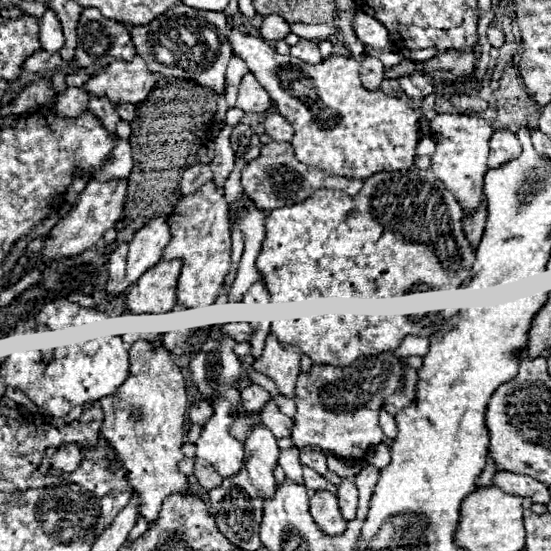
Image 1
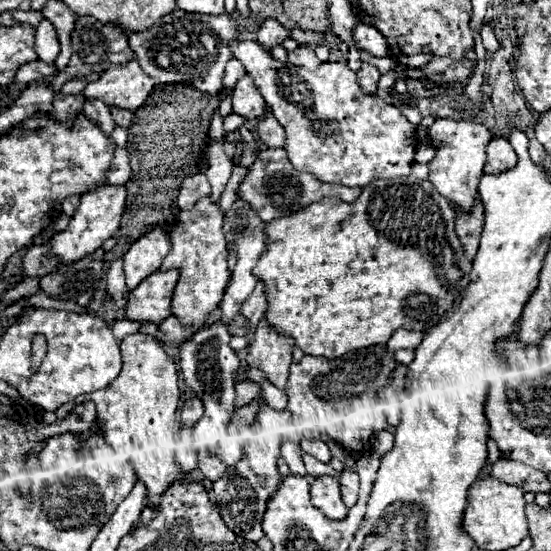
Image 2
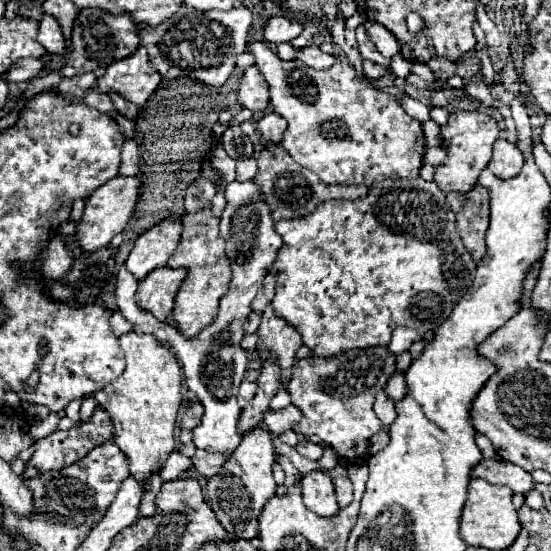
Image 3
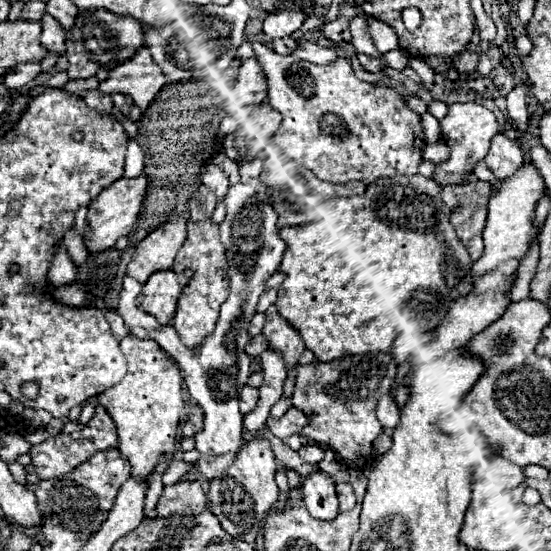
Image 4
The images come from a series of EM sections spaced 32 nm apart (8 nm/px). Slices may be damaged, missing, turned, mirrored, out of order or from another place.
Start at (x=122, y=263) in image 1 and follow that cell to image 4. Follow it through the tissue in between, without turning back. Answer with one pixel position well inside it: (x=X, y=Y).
(x=216, y=373)

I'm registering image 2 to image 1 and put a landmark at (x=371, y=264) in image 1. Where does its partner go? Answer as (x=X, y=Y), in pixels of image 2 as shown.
(x=367, y=271)

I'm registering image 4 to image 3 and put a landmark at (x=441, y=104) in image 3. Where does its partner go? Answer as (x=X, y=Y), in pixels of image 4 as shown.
(x=438, y=99)

